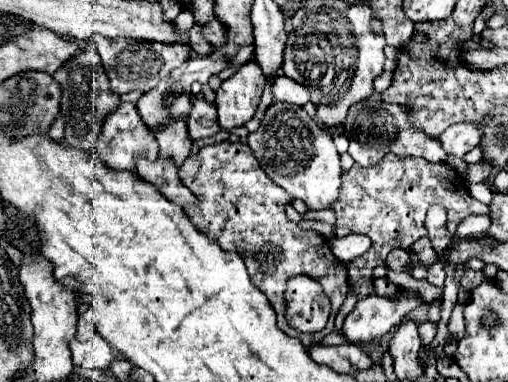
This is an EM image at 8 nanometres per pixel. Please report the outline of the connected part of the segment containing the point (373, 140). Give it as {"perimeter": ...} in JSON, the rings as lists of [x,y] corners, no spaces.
{"perimeter":[[[364,100],[350,108],[344,126],[344,136],[348,138],[348,154],[360,166],[374,166],[386,154],[394,152],[398,156],[422,156],[430,162],[444,162],[444,150],[436,138],[426,136],[420,130],[414,130],[408,122],[408,110],[400,108],[398,104],[386,104],[376,100]]]}

